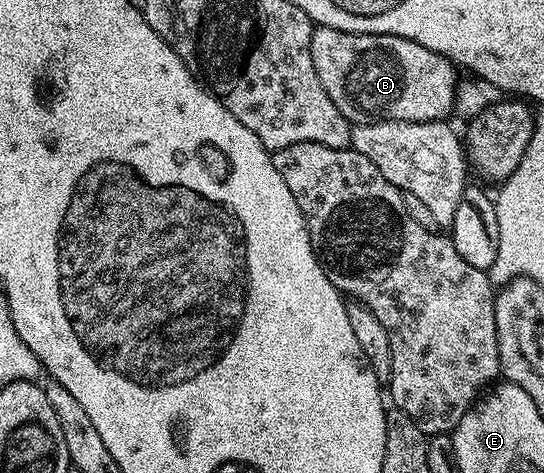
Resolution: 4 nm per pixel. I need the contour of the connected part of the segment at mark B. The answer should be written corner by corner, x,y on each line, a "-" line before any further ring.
313,27
310,38
310,58
318,74
318,82
326,86
330,102
342,110
349,122
371,122
374,120
397,120
398,122
441,122
453,115
456,106
458,69
444,56
418,46
410,38
398,38
386,34
365,32
343,32
333,28

